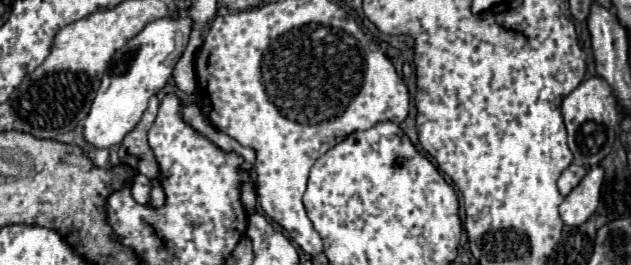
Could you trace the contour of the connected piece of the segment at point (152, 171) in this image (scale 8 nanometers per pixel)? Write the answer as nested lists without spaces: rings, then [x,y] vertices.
[[[152,96],[142,120],[138,122],[138,126],[132,132],[126,135],[126,138],[122,140],[122,146],[120,146],[120,160],[126,162],[128,166],[136,168],[140,174],[148,176],[150,180],[154,180],[158,176],[158,164],[156,164],[152,148],[148,146],[146,134],[156,120],[158,106],[160,106],[158,98]]]

